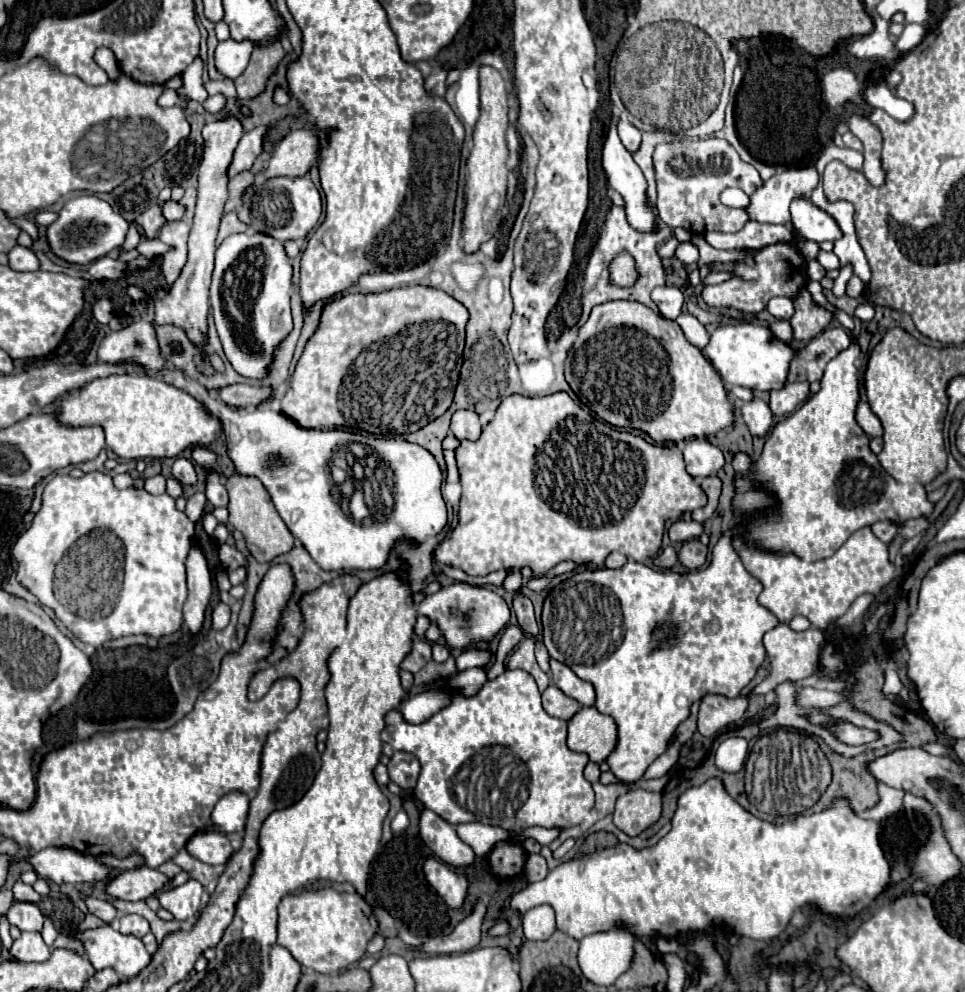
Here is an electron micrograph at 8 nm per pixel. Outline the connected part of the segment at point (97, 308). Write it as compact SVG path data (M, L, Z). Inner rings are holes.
M102 298L94 304L94 318L100 322L100 324L108 324L112 320L112 304L110 300Z

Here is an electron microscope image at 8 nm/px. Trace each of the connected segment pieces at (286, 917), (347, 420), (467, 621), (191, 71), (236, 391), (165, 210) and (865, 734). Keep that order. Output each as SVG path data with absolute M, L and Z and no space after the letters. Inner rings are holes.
M332 888L290 894L282 898L278 914L278 944L302 966L320 974L332 974L358 962L366 954L366 944L378 928L372 908L360 894L340 894Z
M404 286L376 294L344 294L322 306L316 332L292 374L282 412L302 428L346 428L374 436L410 434L442 416L454 398L464 350L468 310L444 290Z
M454 582L434 594L428 594L418 604L416 612L418 616L426 616L432 624L436 624L446 644L456 650L466 650L482 642L492 642L510 620L510 608L496 592L488 592L488 588L478 588L464 582Z
M196 56L194 62L182 74L182 86L177 90L181 100L189 99L196 102L206 100L208 94L206 94L206 88L202 84L202 70L204 70L204 62L200 56Z
M234 384L234 386L222 388L218 392L218 396L226 404L248 408L248 406L256 406L262 400L266 400L270 396L270 388L254 388L248 384Z
M170 198L170 200L166 200L166 202L162 204L162 208L160 208L160 210L162 210L162 216L164 216L166 220L172 220L174 216L180 220L180 218L184 216L184 212L186 212L186 208L184 208L180 202L172 200L172 198Z
M842 724L842 726L838 726L834 732L836 732L838 738L840 738L842 742L846 742L846 744L864 744L864 742L870 742L870 740L876 738L874 732L870 732L870 730L860 730L860 728L852 726L852 724Z

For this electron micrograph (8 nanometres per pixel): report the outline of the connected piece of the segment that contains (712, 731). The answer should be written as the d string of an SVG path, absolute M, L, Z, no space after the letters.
M708 694L702 698L700 710L698 710L698 732L702 736L716 736L720 734L728 724L742 718L744 710L748 706L748 698L722 698Z

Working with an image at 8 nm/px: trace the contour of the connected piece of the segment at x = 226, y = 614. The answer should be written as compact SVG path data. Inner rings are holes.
M220 602L212 612L212 630L214 632L224 630L228 622L230 622L230 608L224 602Z

